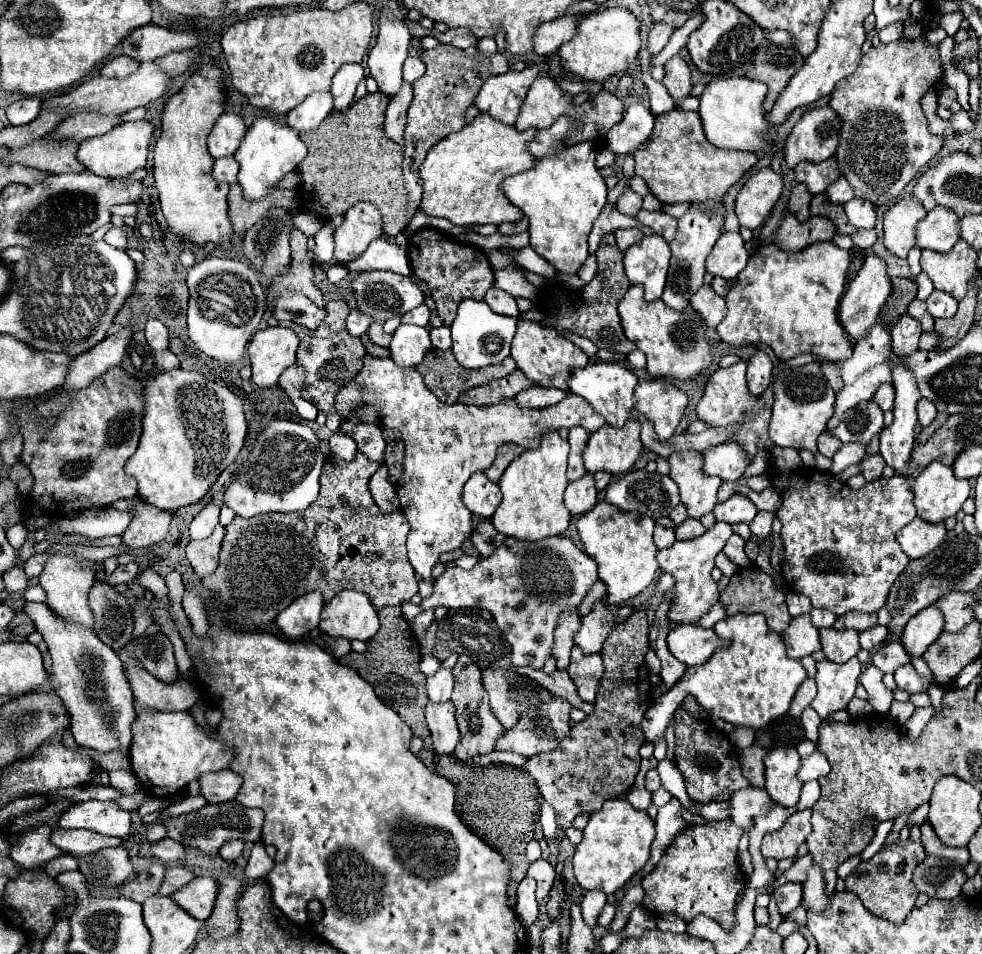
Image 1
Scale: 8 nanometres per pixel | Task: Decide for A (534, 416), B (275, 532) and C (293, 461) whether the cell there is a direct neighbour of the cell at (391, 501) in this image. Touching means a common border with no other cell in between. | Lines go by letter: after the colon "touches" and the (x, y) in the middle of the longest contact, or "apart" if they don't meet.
A: touches (397, 497)
B: touches (372, 495)
C: apart

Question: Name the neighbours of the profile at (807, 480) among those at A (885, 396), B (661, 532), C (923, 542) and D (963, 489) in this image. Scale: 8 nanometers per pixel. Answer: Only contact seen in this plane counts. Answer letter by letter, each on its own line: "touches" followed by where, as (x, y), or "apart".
A: apart
B: apart
C: touches (897, 540)
D: touches (913, 500)

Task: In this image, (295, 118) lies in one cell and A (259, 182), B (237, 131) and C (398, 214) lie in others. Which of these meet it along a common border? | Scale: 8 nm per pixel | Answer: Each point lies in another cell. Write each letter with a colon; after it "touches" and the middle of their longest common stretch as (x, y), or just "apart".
A: touches (291, 127)
B: apart
C: touches (319, 124)

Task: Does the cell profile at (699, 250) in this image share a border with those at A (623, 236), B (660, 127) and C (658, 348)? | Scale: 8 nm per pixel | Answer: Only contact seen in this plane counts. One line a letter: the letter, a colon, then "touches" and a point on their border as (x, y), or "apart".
A: apart
B: touches (705, 200)
C: touches (672, 307)

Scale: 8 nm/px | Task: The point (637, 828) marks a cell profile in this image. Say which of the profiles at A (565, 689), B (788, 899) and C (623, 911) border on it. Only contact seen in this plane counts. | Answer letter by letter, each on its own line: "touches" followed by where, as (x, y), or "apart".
A: apart
B: apart
C: touches (630, 879)

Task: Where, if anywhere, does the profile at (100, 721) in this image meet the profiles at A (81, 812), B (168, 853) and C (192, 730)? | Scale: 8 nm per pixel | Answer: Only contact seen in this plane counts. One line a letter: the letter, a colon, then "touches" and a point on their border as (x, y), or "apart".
A: apart
B: apart
C: touches (130, 734)

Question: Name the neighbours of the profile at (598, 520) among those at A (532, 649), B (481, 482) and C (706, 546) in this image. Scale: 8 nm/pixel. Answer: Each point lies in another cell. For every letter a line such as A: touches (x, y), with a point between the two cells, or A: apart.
A: touches (595, 563)
B: apart
C: touches (656, 559)

